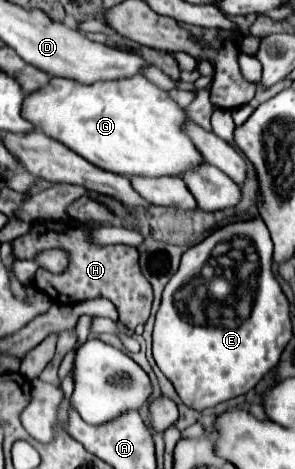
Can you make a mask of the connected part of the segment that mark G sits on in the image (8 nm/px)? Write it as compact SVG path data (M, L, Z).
M144 76L90 86L68 78L52 78L48 88L28 94L24 114L40 132L68 144L68 148L88 162L114 174L180 178L204 164L200 150L186 134L186 122L190 122L188 112Z

